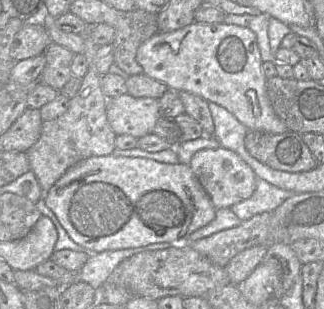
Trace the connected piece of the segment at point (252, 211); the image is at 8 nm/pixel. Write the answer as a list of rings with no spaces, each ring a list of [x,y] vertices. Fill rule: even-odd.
[[[257,178],[255,190],[251,196],[232,205],[230,209],[241,221],[244,221],[263,212],[273,212],[293,194],[296,193],[281,189]]]

